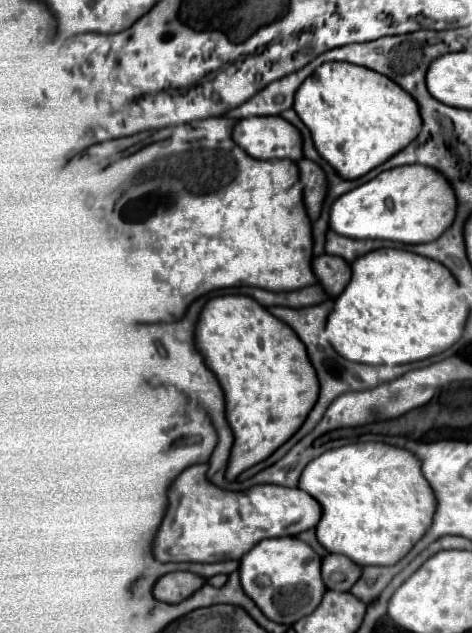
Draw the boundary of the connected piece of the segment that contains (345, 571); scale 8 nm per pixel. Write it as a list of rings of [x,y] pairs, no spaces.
[[[327,555],[321,561],[321,577],[327,589],[349,591],[359,575],[361,567],[351,559],[345,559],[345,555]]]

